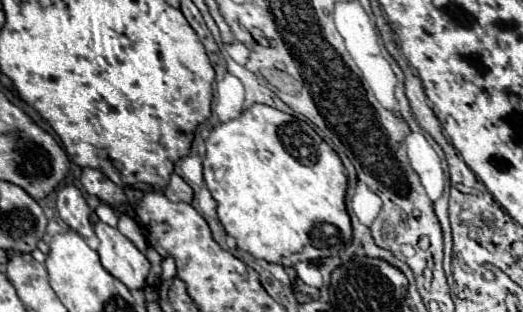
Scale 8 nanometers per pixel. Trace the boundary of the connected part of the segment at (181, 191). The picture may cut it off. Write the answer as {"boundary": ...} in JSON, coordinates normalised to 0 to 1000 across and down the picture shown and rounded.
{"boundary":[[[333,554],[333,561],[325,567],[321,599],[317,599],[317,631],[321,631],[325,644],[363,651],[363,644],[367,644],[367,606],[363,606],[363,593],[359,593],[348,567],[340,567],[340,561]]]}

